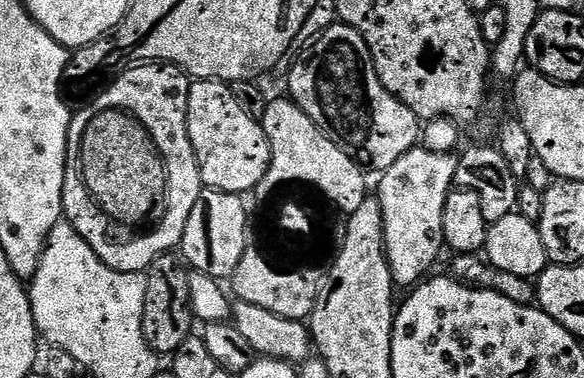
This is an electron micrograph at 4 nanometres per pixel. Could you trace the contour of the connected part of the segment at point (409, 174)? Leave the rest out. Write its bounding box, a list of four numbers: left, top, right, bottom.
[376,148,458,288]

